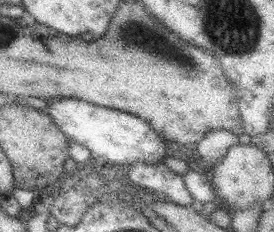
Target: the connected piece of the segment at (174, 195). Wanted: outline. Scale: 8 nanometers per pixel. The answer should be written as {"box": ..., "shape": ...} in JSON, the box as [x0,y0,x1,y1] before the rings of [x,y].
{"box":[125,163,202,213],"shape":[[[134,163],[125,168],[126,181],[144,191],[154,192],[165,201],[178,206],[191,207],[195,212],[202,213],[202,204],[193,202],[185,189],[182,176],[166,168],[163,163]]]}

